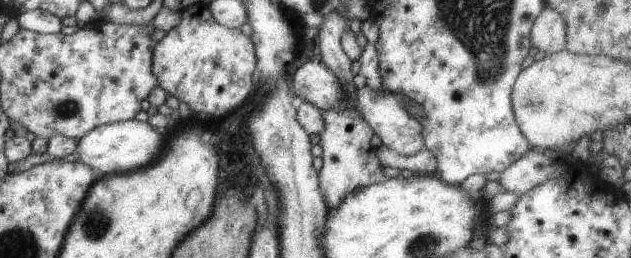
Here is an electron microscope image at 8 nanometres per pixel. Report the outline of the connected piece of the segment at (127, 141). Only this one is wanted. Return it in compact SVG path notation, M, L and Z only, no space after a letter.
M135 119L100 125L77 140L77 147L74 149L77 155L75 159L103 175L127 173L134 169L141 169L155 160L165 138L166 135L153 129L149 123L135 121Z

